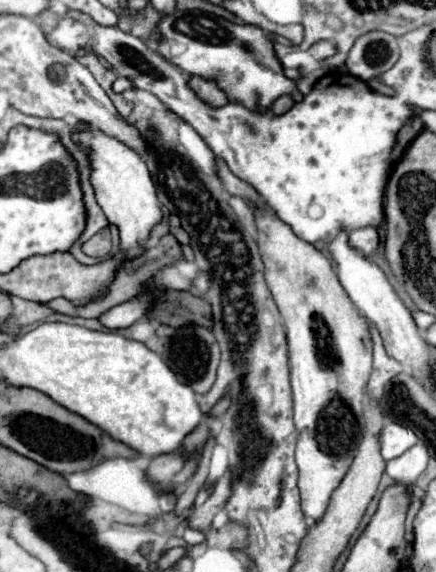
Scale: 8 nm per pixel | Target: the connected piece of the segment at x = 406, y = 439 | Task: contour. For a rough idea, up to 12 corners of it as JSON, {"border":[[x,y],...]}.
{"border":[[397,422],[381,430],[385,460],[401,456],[419,442],[417,434]]}

